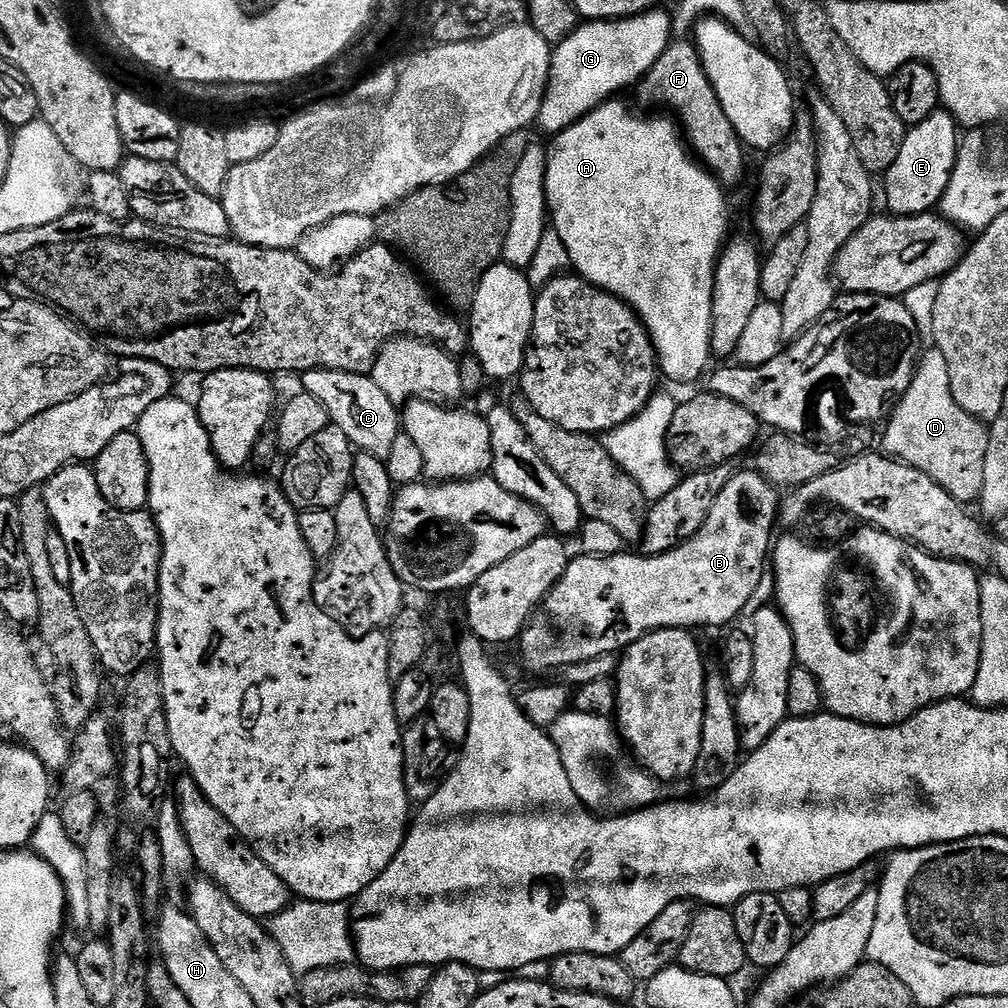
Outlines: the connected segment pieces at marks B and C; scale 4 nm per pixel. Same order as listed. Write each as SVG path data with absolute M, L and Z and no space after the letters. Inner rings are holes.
M749 470L749 472L739 472L737 471L731 478L726 482L726 486L722 486L722 490L719 494L716 495L715 500L712 501L712 505L710 506L710 514L706 518L706 522L702 522L702 530L698 530L694 535L691 536L688 540L681 540L680 544L677 548L671 548L668 552L663 552L660 556L646 556L643 554L637 554L637 556L628 556L629 554L621 554L619 556L586 556L583 554L577 555L578 558L569 559L568 565L566 566L566 570L562 574L562 578L559 582L550 591L548 592L548 597L544 599L543 604L540 605L539 608L536 609L535 612L532 613L529 621L524 626L524 631L520 633L518 637L518 645L520 644L520 652L524 655L524 664L529 668L532 672L540 672L543 668L557 668L557 670L563 670L569 668L571 664L577 664L578 662L586 662L586 658L598 658L598 654L606 654L607 652L619 653L621 650L630 647L634 642L638 642L638 638L642 638L646 634L650 634L651 632L657 632L660 628L686 628L689 630L697 630L696 628L720 628L723 624L728 624L732 619L735 618L736 615L739 614L740 611L743 610L744 607L747 606L748 603L751 602L752 599L756 596L756 591L760 588L760 583L764 580L764 568L766 572L766 565L770 560L770 549L774 544L774 535L772 536L772 527L777 527L778 524L778 513L780 510L780 505L782 503L781 497L778 495L778 489L775 484L771 484L767 478L761 474L761 472L757 472L755 470Z
M315 368L312 372L303 373L302 380L303 391L318 398L318 402L326 406L329 421L338 430L342 430L346 438L350 438L353 449L388 461L394 438L402 434L402 412L394 401L382 394L381 388L373 382L371 375L359 376L349 372Z

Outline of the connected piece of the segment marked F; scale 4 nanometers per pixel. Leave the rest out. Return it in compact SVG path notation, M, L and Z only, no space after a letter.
M680 38L669 43L662 58L658 58L658 62L640 81L638 91L642 99L652 104L669 104L676 111L675 119L689 149L721 184L731 186L743 178L745 145L730 118L726 118L726 110L722 110L722 102L718 102L718 94L691 39Z

